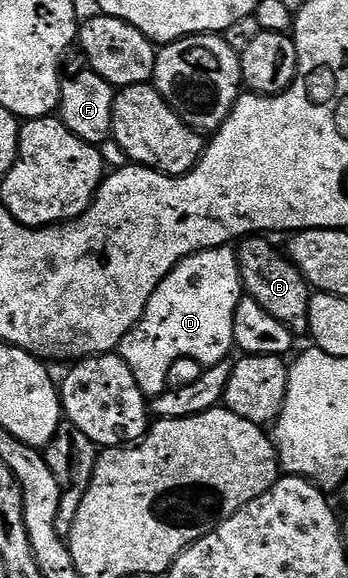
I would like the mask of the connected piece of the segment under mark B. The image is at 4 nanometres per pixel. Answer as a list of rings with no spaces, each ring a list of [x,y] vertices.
[[[250,235],[240,242],[238,261],[242,290],[269,315],[292,330],[294,336],[306,336],[309,330],[311,287],[288,256],[282,250],[280,253],[269,241],[272,240],[265,235]]]

